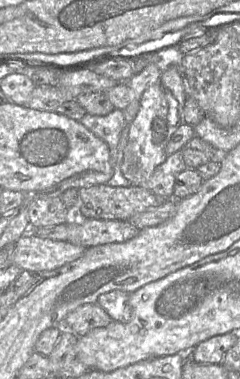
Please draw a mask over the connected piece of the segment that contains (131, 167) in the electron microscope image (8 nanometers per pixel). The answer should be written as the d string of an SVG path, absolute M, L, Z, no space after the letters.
M176 66L163 71L159 79L144 91L138 113L129 124L128 141L120 165L122 174L131 186L145 186L155 169L166 160L166 145L176 129L184 123L186 98L185 79Z

